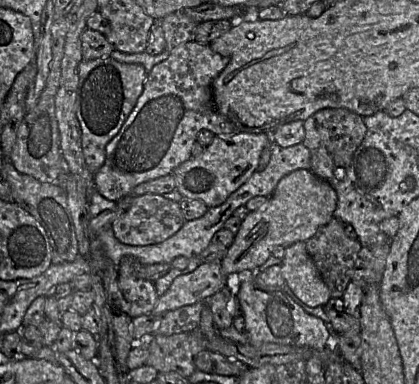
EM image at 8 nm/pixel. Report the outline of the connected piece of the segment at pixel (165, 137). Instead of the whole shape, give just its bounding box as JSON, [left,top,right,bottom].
[94,41,240,202]

